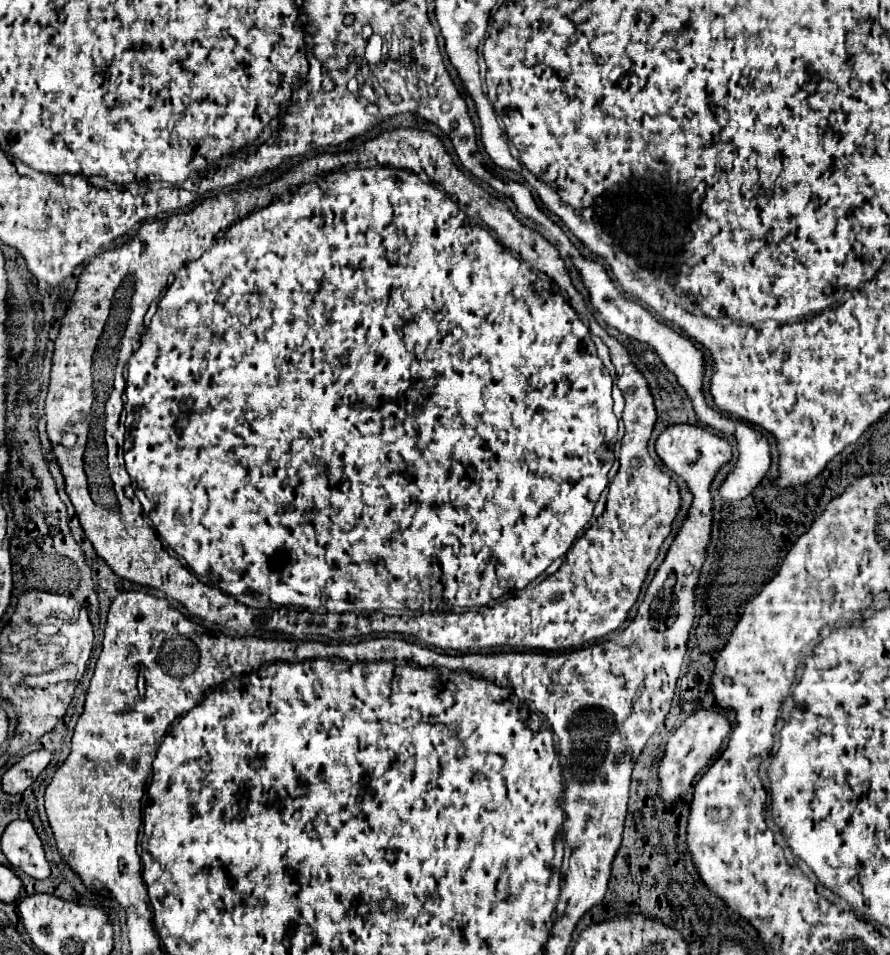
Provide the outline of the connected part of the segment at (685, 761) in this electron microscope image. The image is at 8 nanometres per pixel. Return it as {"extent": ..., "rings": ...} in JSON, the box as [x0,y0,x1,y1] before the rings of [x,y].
{"extent":[658,710,730,806],"rings":[[[698,710],[692,714],[674,736],[670,736],[666,744],[666,752],[658,764],[658,778],[660,778],[660,794],[658,798],[670,806],[672,802],[680,800],[680,796],[690,788],[698,770],[702,770],[710,758],[720,750],[724,736],[730,732],[730,724],[722,714],[714,714],[708,710]]]}

